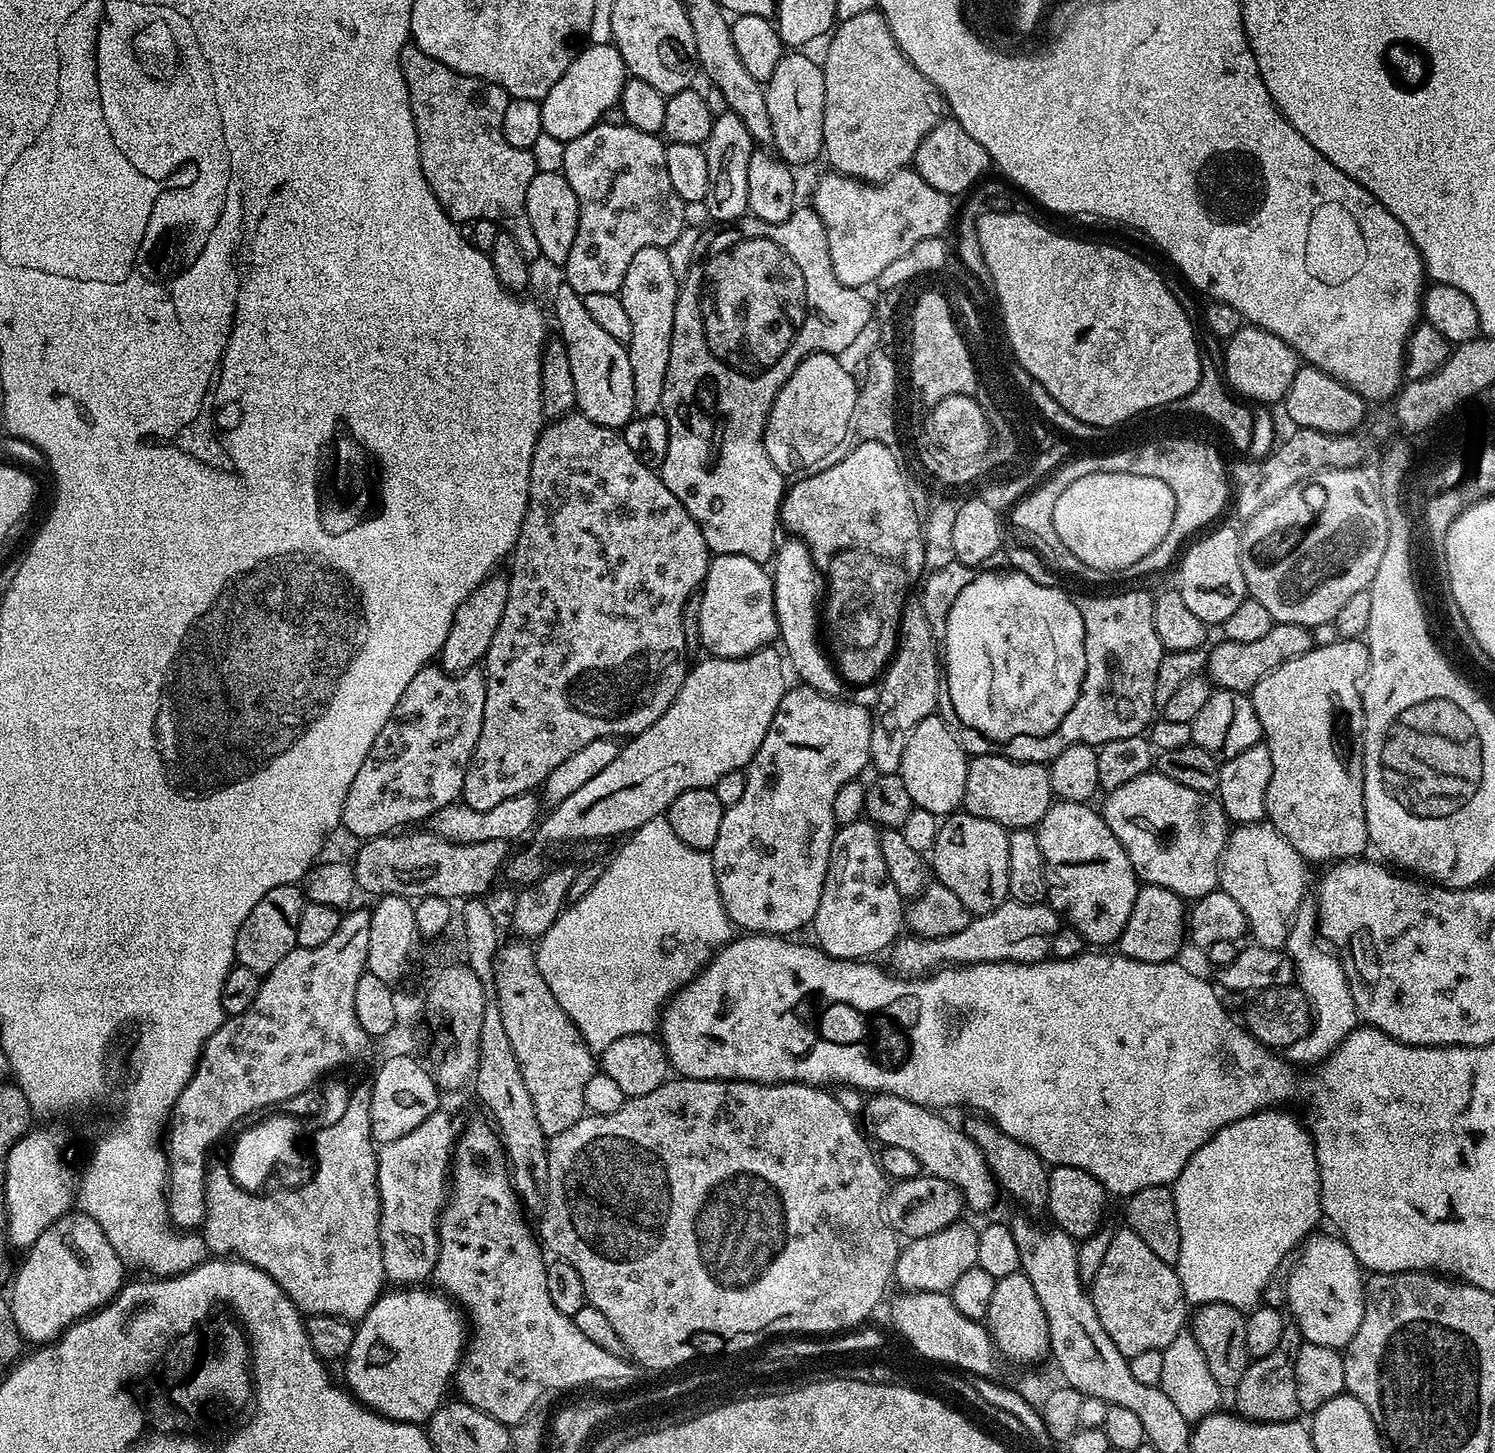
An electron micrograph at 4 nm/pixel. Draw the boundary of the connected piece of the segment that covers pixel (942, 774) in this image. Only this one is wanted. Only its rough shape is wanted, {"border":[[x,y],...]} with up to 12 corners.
{"border":[[944,717],[914,726],[898,775],[915,807],[963,805],[969,753]]}

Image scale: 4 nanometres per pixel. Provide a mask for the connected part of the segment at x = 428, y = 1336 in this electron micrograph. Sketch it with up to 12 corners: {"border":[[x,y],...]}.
{"border":[[428,1286],[385,1291],[342,1361],[349,1392],[423,1425],[466,1347]]}

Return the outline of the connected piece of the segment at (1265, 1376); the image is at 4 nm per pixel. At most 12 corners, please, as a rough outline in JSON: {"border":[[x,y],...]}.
{"border":[[1302,1337],[1257,1356],[1234,1390],[1246,1420],[1286,1422],[1302,1409],[1294,1382]]}

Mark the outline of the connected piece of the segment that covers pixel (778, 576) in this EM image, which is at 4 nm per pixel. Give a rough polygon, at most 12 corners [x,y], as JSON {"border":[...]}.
{"border":[[804,541],[770,561],[779,643],[791,671],[839,697],[822,643],[826,584]]}

